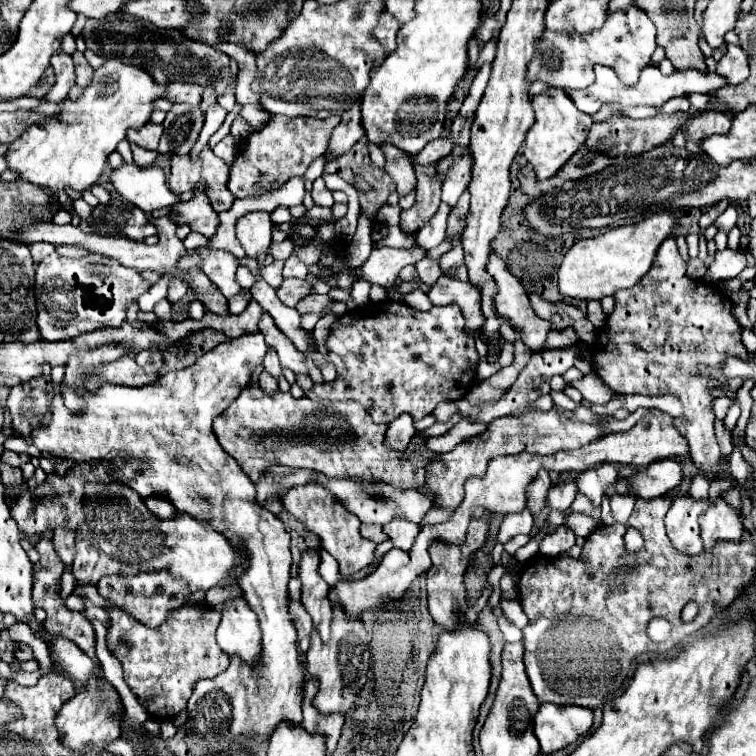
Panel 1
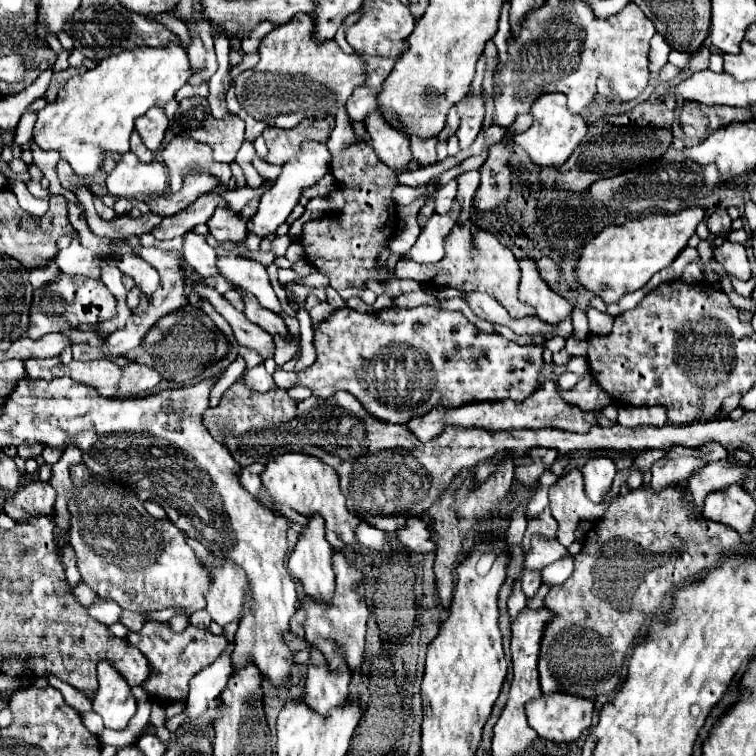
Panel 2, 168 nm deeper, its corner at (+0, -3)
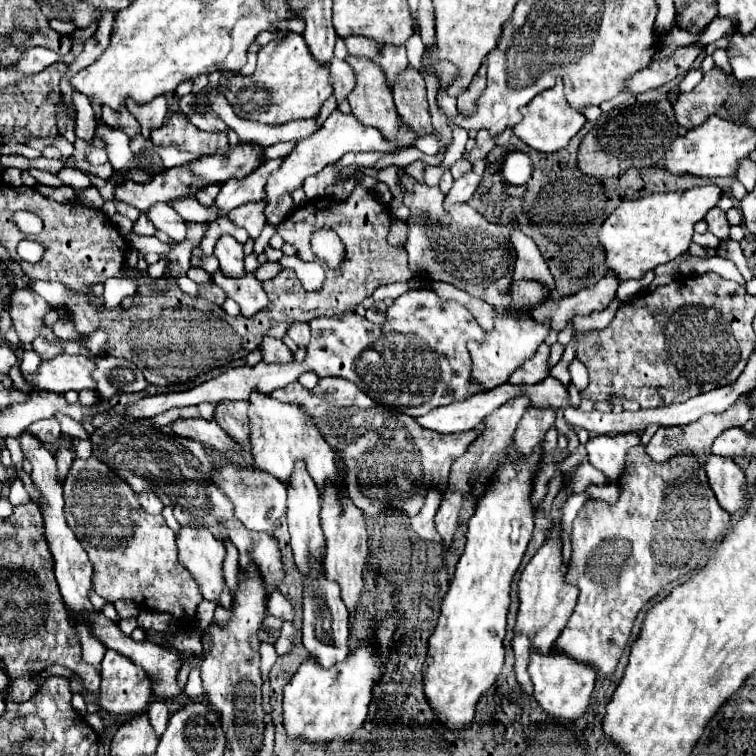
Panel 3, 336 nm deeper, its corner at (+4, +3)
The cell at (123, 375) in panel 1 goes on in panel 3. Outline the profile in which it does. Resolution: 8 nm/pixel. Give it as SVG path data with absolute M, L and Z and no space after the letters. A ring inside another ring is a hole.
M61 354L49 362L41 362L37 374L23 374L29 384L35 384L41 390L49 392L69 392L69 390L95 390L97 382L93 380L95 358L83 354Z

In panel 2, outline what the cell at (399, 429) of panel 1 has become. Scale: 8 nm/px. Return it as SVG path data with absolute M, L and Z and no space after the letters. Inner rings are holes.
M549 380L539 390L535 390L529 398L525 398L523 402L515 402L515 400L507 398L507 400L497 400L497 402L471 402L471 404L457 406L457 408L437 406L429 414L419 416L419 418L411 418L407 422L407 428L423 442L439 436L445 426L481 428L481 430L489 430L489 432L513 430L513 428L533 428L533 430L559 428L559 430L567 430L567 432L589 432L593 426L597 426L597 418L595 418L595 414L591 414L591 412L585 414L579 406L565 402L559 396L557 382Z

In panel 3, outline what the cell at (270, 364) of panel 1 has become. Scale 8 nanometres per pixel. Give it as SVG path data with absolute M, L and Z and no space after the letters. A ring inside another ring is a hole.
M293 324L289 330L287 330L287 336L297 344L297 346L307 346L309 342L309 326L307 324Z

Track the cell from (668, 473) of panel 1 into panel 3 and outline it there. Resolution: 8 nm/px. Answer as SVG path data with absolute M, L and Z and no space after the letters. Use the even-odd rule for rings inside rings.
M743 398L743 400L737 400L735 406L731 406L731 410L727 410L725 414L705 414L703 418L699 418L693 424L687 424L687 426L659 428L657 434L651 438L651 442L645 446L645 450L655 462L667 462L667 458L673 458L677 454L699 454L701 450L703 450L703 454L709 454L713 440L721 432L725 432L727 428L733 428L733 426L743 426L749 418L751 418L749 398Z

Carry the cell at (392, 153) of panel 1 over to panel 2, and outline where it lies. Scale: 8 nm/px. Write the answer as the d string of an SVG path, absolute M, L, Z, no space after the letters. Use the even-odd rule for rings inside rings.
M383 110L369 112L363 120L367 134L371 138L371 146L375 148L379 160L387 164L397 174L407 172L407 164L413 158L409 150L409 136L395 128L383 114Z

